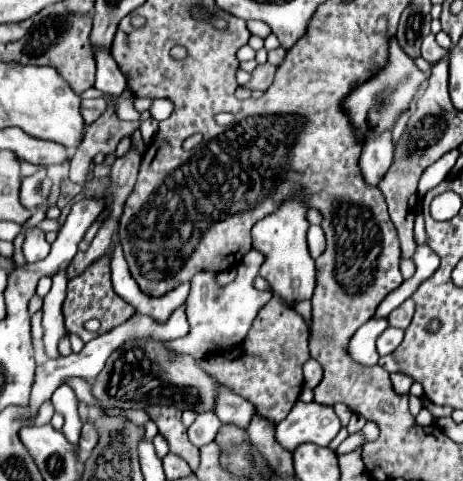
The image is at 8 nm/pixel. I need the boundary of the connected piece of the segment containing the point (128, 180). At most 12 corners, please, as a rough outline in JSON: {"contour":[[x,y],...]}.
{"contour":[[131,147],[111,167],[111,217],[121,217],[141,155]]}

